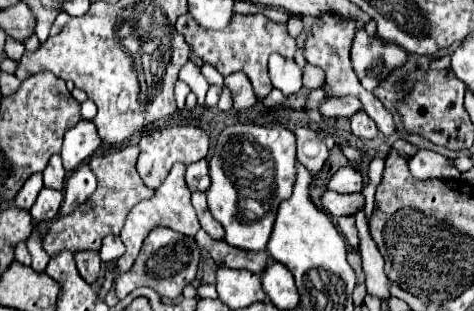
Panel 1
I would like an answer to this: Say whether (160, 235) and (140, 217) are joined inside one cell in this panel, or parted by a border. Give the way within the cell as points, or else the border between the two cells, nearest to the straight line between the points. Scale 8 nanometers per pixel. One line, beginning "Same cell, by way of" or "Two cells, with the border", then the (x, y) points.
Two cells, with the border (116, 275), (125, 274), (125, 272), (128, 272), (133, 267), (145, 238), (147, 238), (149, 232), (156, 225), (168, 226), (185, 236), (194, 236)

